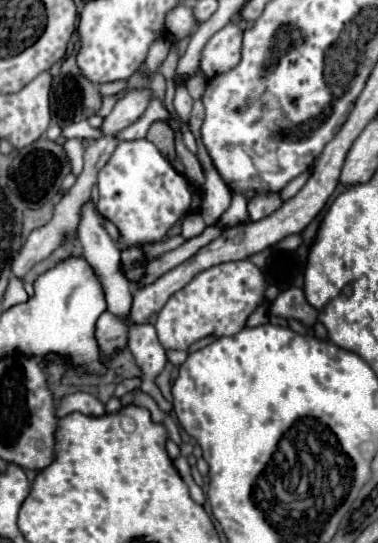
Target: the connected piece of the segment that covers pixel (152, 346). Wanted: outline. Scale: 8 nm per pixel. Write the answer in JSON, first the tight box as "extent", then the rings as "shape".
{"extent":[121,324,171,412],"shape":[[[151,324],[131,326],[129,328],[129,344],[127,344],[127,348],[135,356],[135,360],[137,360],[141,372],[143,372],[143,382],[141,382],[139,388],[135,388],[133,392],[129,392],[127,398],[121,398],[121,402],[123,404],[131,404],[135,400],[137,392],[145,392],[145,394],[149,394],[149,396],[155,398],[155,402],[159,404],[159,408],[163,412],[169,412],[171,404],[161,396],[159,388],[153,384],[155,376],[163,370],[163,366],[167,362],[165,350],[161,348],[161,344],[157,340],[155,328]]]}

